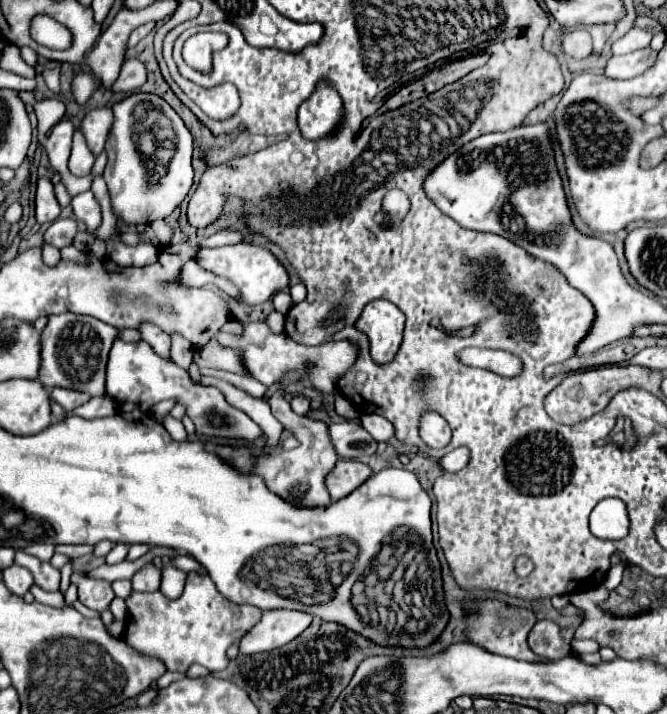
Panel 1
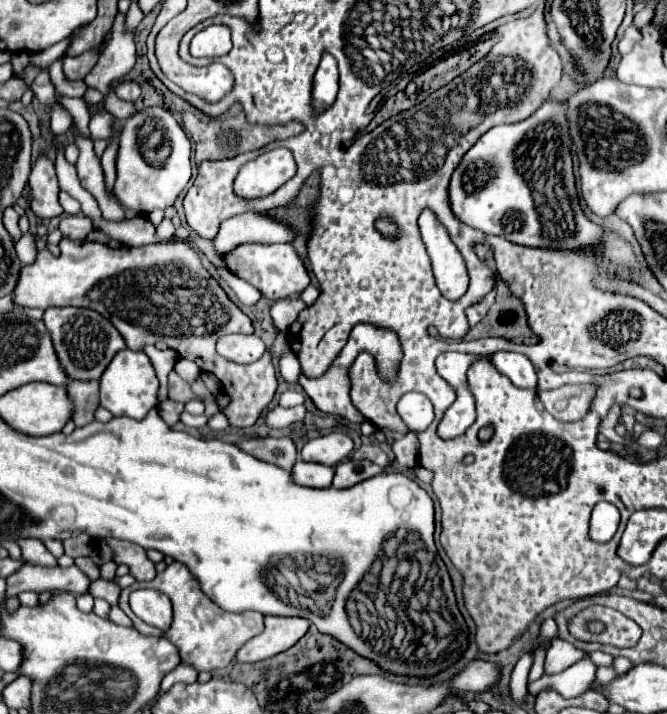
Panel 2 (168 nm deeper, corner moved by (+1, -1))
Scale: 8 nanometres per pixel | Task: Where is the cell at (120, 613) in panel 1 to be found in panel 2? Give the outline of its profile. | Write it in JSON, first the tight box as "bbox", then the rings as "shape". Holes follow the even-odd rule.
{"bbox":[88,580,120,606],"shape":[[[92,580],[90,582],[90,588],[88,592],[94,596],[94,598],[104,598],[108,600],[112,606],[118,604],[118,596],[120,596],[120,586],[116,582],[108,582],[108,580]]]}

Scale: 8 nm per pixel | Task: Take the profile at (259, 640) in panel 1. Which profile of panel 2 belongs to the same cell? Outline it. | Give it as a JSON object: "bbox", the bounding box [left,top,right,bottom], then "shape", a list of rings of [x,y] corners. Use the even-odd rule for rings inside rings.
{"bbox":[236,616,310,662],"shape":[[[264,616],[264,624],[264,632],[240,648],[240,652],[236,654],[238,662],[260,662],[272,658],[294,646],[310,626],[306,618],[286,616]]]}

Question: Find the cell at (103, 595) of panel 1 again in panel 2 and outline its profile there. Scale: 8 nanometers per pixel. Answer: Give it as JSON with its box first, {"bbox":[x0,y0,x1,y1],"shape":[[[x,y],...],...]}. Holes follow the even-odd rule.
{"bbox":[6,562,90,599],"shape":[[[22,562],[20,570],[14,572],[8,578],[8,591],[6,599],[24,592],[24,590],[34,590],[34,592],[70,592],[70,594],[86,594],[90,586],[90,578],[82,574],[76,566],[36,566],[30,562]]]}

